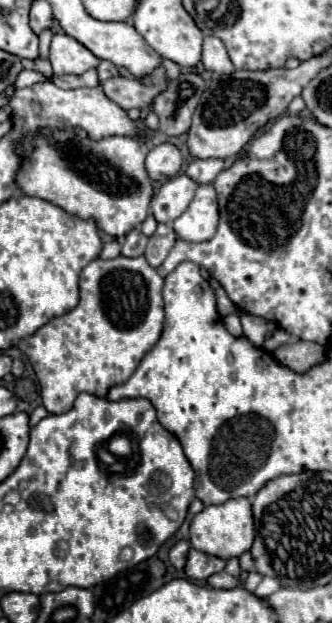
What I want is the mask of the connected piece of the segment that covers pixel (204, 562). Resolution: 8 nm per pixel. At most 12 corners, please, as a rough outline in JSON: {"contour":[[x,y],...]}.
{"contour":[[189,550],[185,574],[207,580],[225,568],[225,560]]}

